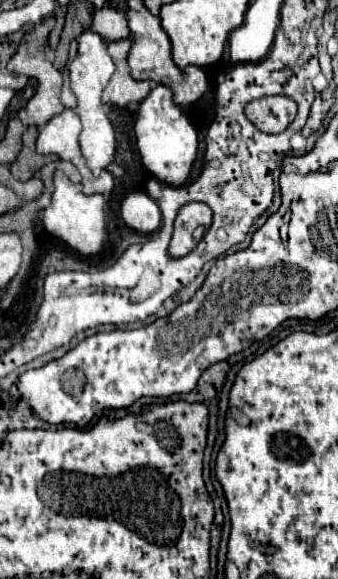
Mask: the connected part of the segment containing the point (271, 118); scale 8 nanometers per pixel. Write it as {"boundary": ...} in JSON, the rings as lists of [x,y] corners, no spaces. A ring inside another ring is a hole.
{"boundary":[[[263,97],[247,103],[247,119],[263,133],[281,133],[297,115],[297,105],[289,97]]]}

